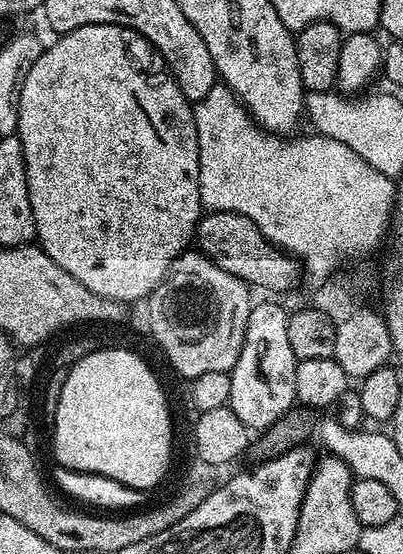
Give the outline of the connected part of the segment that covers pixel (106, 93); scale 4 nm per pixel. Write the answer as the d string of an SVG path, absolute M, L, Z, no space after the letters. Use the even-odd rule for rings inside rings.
M97 23L84 25L80 29L72 29L59 34L54 44L43 50L42 56L28 69L24 77L24 85L20 89L18 102L17 137L24 149L24 165L28 181L28 201L32 205L32 217L36 221L36 243L42 248L60 269L72 273L80 285L92 289L105 299L115 299L121 303L133 304L133 299L145 300L160 286L170 266L178 256L195 242L198 221L204 214L200 197L200 149L194 109L190 102L180 93L173 78L166 77L161 83L158 79L149 79L142 71L137 71L126 56L126 43L122 40L123 28L115 23Z

